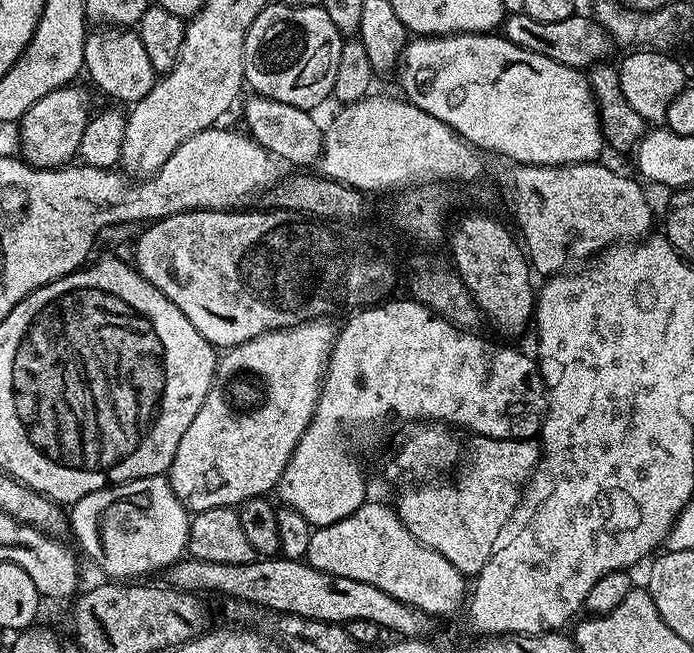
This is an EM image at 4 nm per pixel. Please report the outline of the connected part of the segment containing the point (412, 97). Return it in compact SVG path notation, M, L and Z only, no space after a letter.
M459 32L456 36L416 36L409 39L405 44L402 59L398 65L400 71L400 88L403 99L409 104L418 106L418 110L426 110L434 118L446 122L454 131L471 144L473 148L479 148L485 154L497 152L508 162L518 164L545 164L554 166L555 164L586 164L596 162L601 159L600 151L605 151L606 145L604 135L600 129L600 115L596 109L596 103L592 97L592 91L588 86L585 73L578 68L562 66L542 54L534 54L522 46L514 46L514 42L507 40L503 34L485 34L483 32Z

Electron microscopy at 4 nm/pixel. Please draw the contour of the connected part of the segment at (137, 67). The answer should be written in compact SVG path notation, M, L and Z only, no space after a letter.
M96 26L89 31L84 47L84 72L112 99L109 101L124 106L146 98L158 79L154 66L150 66L146 46L142 46L139 31L128 26Z

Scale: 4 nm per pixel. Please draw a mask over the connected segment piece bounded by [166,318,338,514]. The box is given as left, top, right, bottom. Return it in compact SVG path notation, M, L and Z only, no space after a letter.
M317 318L315 320L303 320L300 324L295 324L289 328L276 328L273 332L263 332L254 338L250 338L241 344L235 344L233 348L227 349L216 361L216 373L212 379L210 390L198 410L194 414L194 422L186 426L186 434L182 434L182 442L178 442L178 450L174 454L174 462L167 470L168 485L172 488L172 493L176 496L176 503L179 507L187 508L189 513L195 514L202 510L214 510L215 508L230 508L239 506L244 501L255 496L267 497L268 491L275 489L282 478L282 470L286 470L286 462L294 454L294 446L302 438L306 426L312 421L312 415L316 409L316 403L320 397L320 385L322 383L322 373L328 367L328 356L332 353L332 346L336 341L338 331L337 325L331 324L331 319Z

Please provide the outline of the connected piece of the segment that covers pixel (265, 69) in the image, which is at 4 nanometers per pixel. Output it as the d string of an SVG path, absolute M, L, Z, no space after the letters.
M269 2L254 18L246 34L244 47L244 79L247 87L257 96L265 96L274 102L286 102L286 106L298 106L309 110L324 99L333 95L335 75L338 69L338 58L342 37L340 31L330 22L330 14L319 6L286 6L282 2Z

